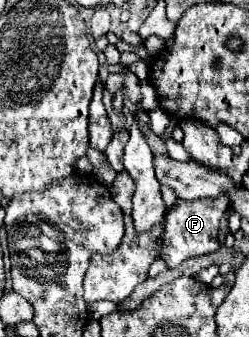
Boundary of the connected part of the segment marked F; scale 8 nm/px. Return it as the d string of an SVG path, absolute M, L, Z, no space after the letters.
M225 193L213 199L195 199L195 201L177 199L177 203L165 215L165 231L161 239L161 257L167 261L167 265L179 267L185 259L217 251L221 247L219 223L227 209L229 197Z

